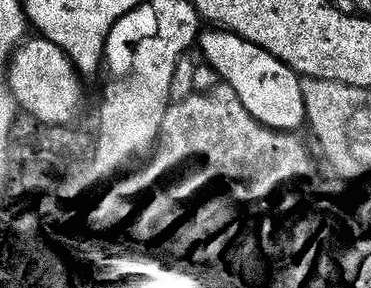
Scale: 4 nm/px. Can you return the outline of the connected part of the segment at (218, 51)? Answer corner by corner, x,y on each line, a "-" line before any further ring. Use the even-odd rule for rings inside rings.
208,28
199,35
198,46
204,49
203,61
215,68
217,75
230,88
234,88
234,92
241,98
242,104
252,113
254,119
276,130
295,131
296,125
305,121
304,101
302,100
302,88
300,87
301,75
291,70
289,66
282,60
278,60
270,52
266,52
266,48
258,48
250,40
246,40
242,36
238,36
229,30
221,30
219,28

